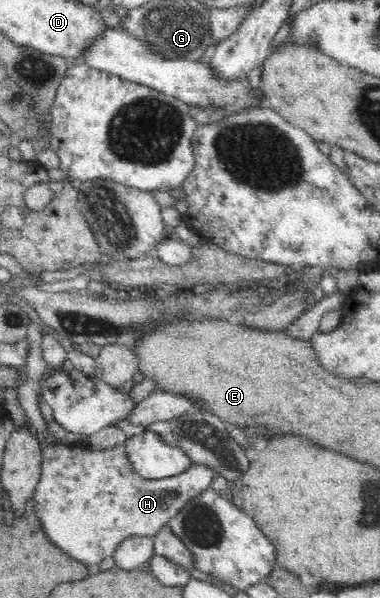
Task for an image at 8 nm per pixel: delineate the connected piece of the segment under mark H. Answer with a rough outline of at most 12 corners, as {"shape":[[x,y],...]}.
{"shape":[[39,436],[34,514],[86,565],[155,536],[210,487],[192,464],[147,480],[124,445]]}

